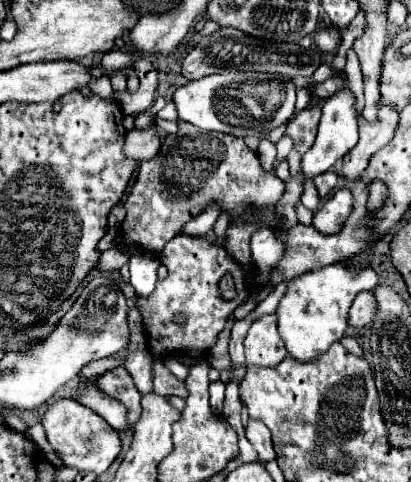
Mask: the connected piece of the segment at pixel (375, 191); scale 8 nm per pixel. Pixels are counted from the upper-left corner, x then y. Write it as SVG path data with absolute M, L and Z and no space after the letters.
M373 182L373 186L369 188L369 220L371 214L377 212L377 208L381 208L381 202L385 202L385 186L381 186L381 182Z

